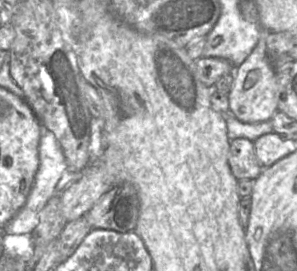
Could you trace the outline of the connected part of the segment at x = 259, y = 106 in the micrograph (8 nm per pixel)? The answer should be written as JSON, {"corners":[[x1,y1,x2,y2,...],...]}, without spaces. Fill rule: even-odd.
{"corners":[[261,28,257,45,250,55,235,68,235,78,232,89,228,93,229,111,231,115,245,123,271,120,277,108,276,70,267,56,266,38,268,30]]}

